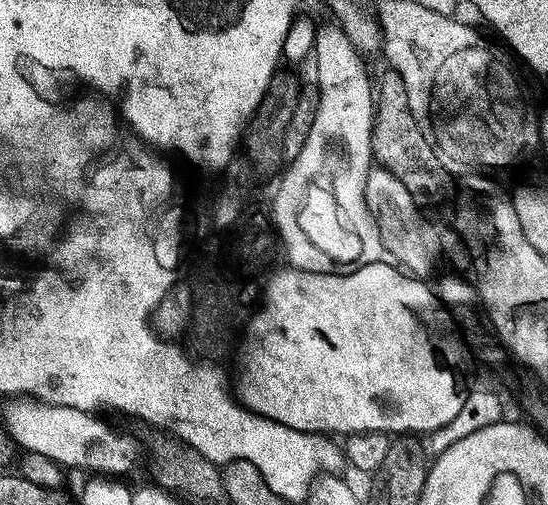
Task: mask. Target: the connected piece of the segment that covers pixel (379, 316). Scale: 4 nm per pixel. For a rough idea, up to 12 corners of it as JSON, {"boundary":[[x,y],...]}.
{"boundary":[[392,262],[278,270],[239,399],[296,431],[432,433],[467,347]]}

